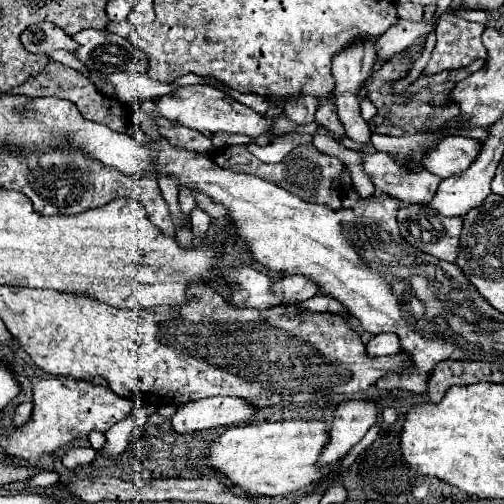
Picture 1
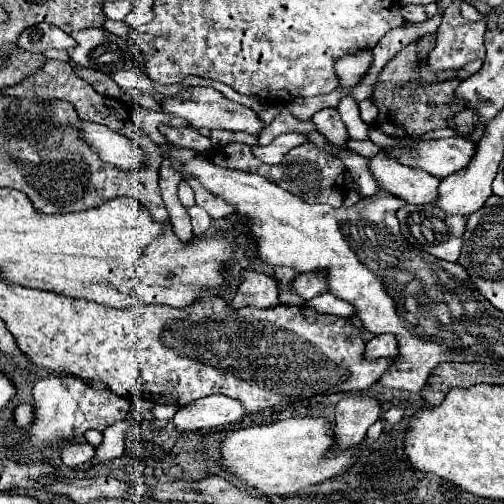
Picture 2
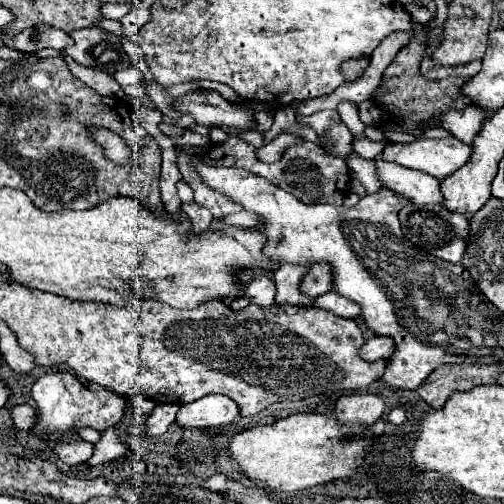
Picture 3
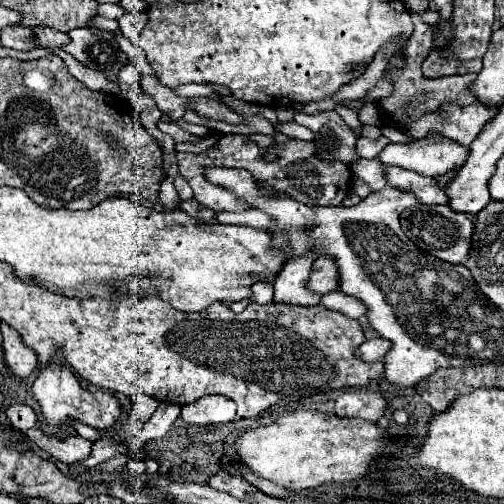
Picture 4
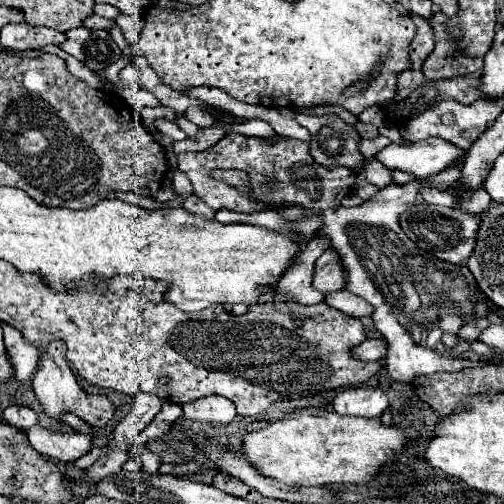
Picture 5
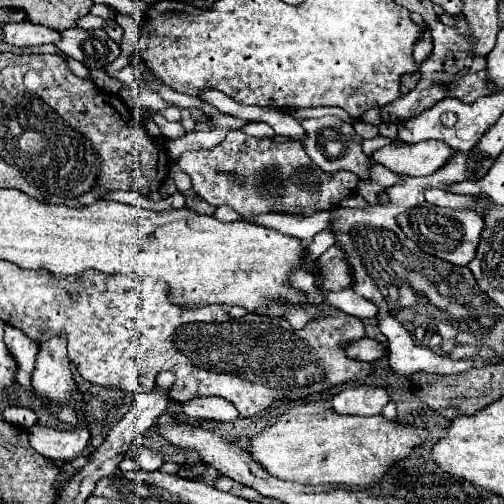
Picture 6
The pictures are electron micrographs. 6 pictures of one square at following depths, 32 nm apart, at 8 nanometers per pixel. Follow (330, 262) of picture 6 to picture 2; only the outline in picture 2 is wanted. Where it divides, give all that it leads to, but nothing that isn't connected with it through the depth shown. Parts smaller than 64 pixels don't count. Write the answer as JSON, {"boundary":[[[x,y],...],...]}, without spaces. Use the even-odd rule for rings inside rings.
{"boundary":[[[316,270],[316,272],[308,272],[308,274],[300,274],[294,282],[292,288],[298,296],[302,296],[304,300],[310,300],[322,292],[326,292],[328,284],[326,280],[326,272],[324,270]]]}

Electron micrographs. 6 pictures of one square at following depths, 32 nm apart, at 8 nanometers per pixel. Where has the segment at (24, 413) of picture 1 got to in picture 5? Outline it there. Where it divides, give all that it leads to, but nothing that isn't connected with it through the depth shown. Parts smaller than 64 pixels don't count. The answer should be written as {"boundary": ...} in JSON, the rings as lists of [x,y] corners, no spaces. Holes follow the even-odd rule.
{"boundary":[[[8,406],[4,410],[4,420],[20,430],[28,430],[34,424],[38,424],[38,416],[34,414],[34,410],[30,410],[26,406]]]}

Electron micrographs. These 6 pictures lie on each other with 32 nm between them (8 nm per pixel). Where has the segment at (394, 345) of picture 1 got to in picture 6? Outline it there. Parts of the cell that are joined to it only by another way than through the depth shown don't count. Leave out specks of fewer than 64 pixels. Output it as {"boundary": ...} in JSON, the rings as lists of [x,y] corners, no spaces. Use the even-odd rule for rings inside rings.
{"boundary":[[[360,338],[360,340],[352,340],[350,344],[344,344],[344,352],[352,360],[372,362],[384,354],[384,348],[374,338]]]}

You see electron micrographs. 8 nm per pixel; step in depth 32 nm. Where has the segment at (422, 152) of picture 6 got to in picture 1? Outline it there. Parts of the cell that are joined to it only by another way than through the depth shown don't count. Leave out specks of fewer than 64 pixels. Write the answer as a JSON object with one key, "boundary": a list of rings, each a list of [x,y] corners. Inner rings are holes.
{"boundary":[[[448,136],[436,142],[432,148],[424,150],[420,164],[432,174],[448,178],[464,172],[464,168],[468,168],[468,164],[472,164],[476,158],[476,152],[480,152],[480,140],[466,136]]]}

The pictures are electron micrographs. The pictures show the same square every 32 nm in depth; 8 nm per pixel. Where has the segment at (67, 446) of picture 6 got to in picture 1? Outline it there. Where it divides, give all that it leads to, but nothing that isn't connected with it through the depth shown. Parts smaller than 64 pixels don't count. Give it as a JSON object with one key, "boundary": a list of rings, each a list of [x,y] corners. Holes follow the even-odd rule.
{"boundary":[[[66,448],[62,454],[62,464],[68,470],[74,470],[80,464],[88,464],[96,458],[96,450],[94,448]]]}

